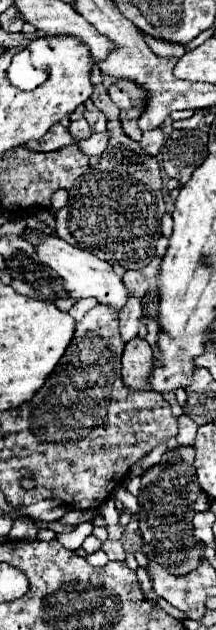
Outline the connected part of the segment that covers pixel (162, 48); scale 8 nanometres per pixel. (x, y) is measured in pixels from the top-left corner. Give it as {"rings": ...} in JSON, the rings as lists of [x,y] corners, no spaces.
{"rings":[[[145,35],[145,39],[149,41],[147,45],[151,47],[151,51],[157,53],[159,57],[177,57],[179,59],[185,53],[185,47],[183,45],[177,45],[177,43],[161,43],[161,41],[157,41],[157,39],[149,37],[149,35]]]}

